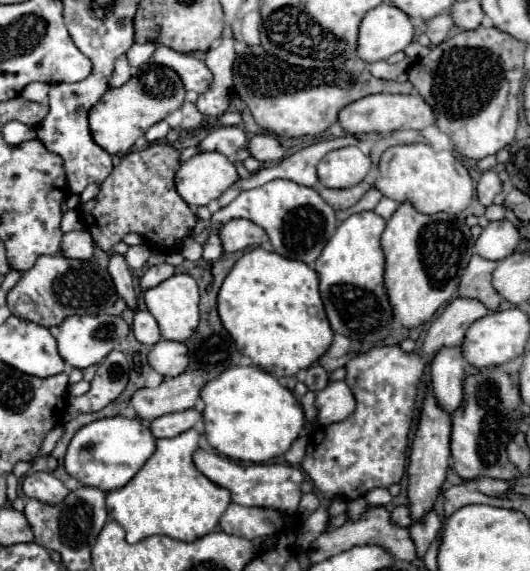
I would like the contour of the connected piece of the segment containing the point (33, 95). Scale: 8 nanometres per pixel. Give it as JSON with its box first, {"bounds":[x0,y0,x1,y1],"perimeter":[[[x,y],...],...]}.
{"bounds":[21,83,49,103],"perimeter":[[[31,83],[23,89],[21,93],[27,101],[35,101],[35,103],[43,103],[47,101],[47,95],[49,95],[49,83]]]}

